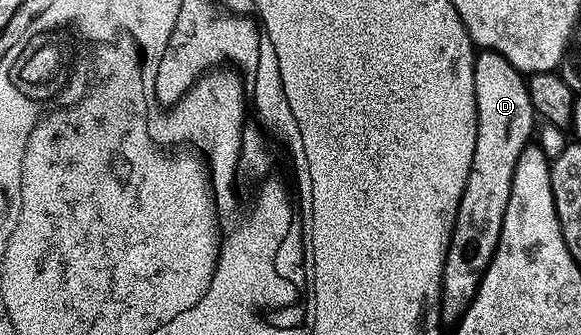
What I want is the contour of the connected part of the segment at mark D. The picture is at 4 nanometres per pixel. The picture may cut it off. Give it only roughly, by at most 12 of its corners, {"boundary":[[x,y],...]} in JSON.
{"boundary":[[475,56],[477,140],[443,265],[460,317],[501,236],[537,115],[524,75]]}

